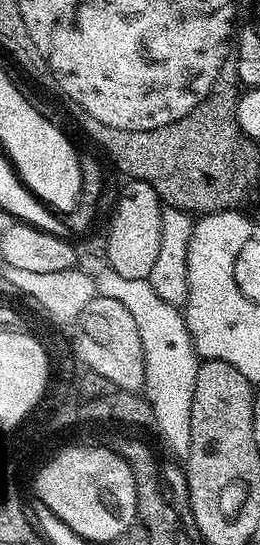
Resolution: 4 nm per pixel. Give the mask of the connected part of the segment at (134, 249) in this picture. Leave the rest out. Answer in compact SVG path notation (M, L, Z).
M132 180L124 184L109 222L109 239L105 242L105 254L109 257L107 266L119 272L119 276L127 276L127 280L148 279L158 259L163 203L151 184Z

